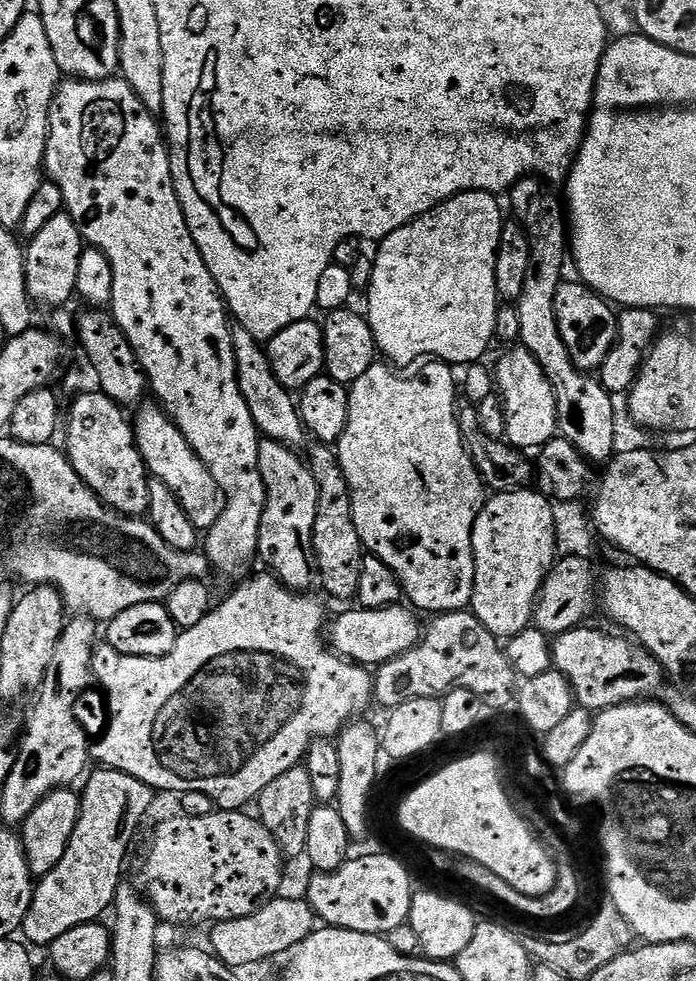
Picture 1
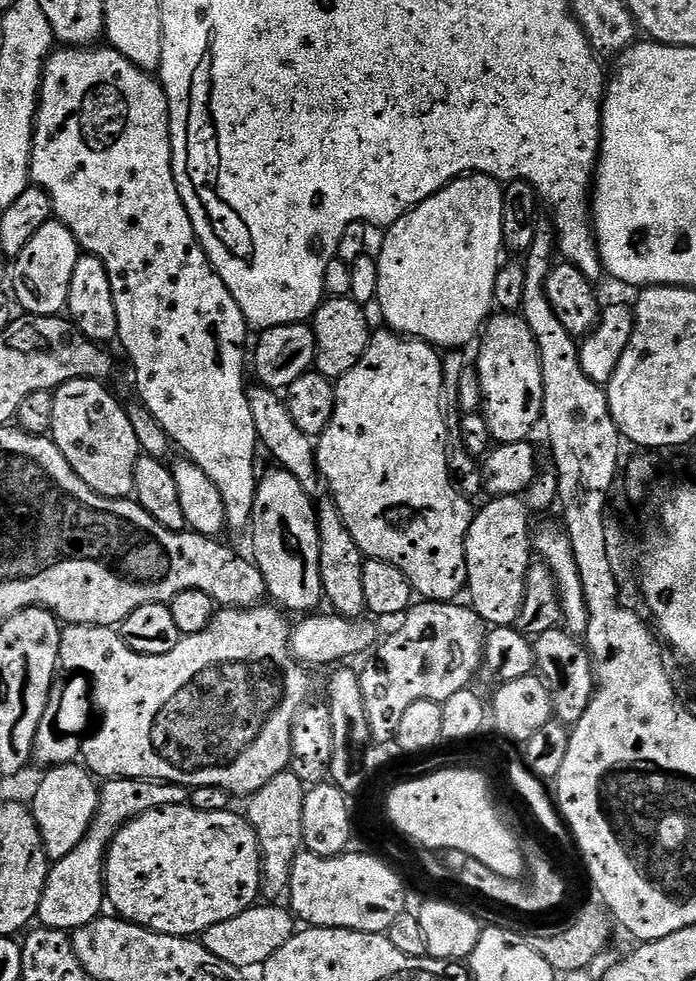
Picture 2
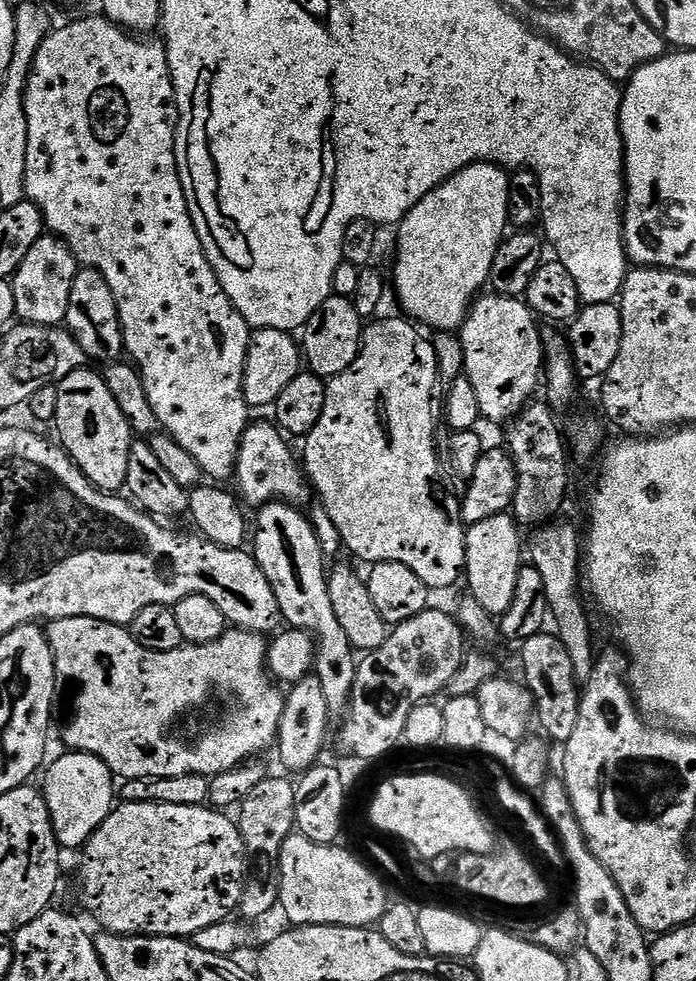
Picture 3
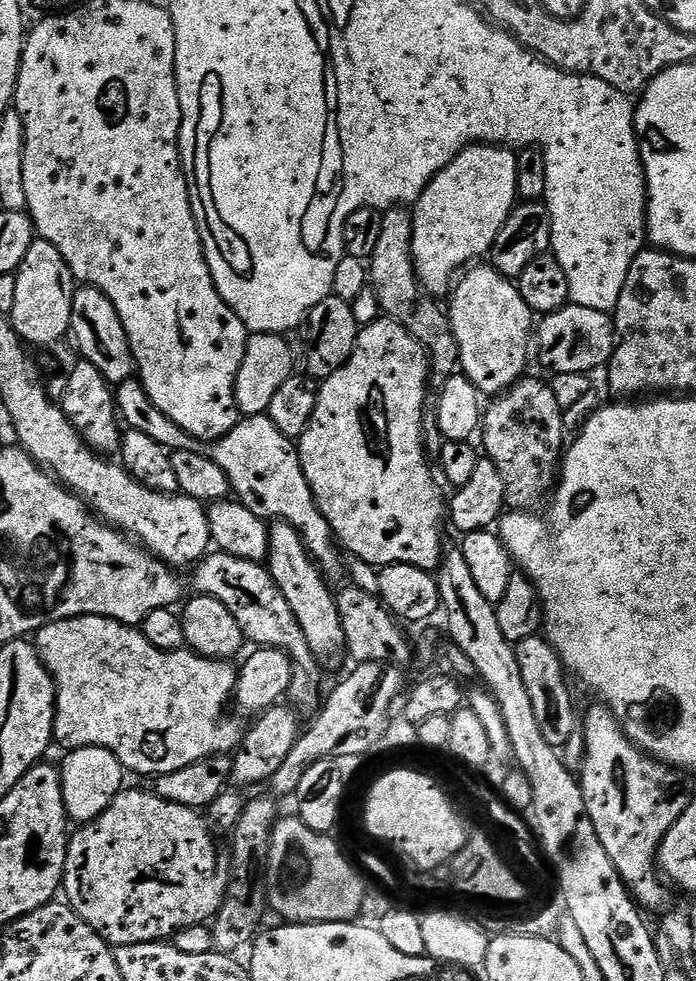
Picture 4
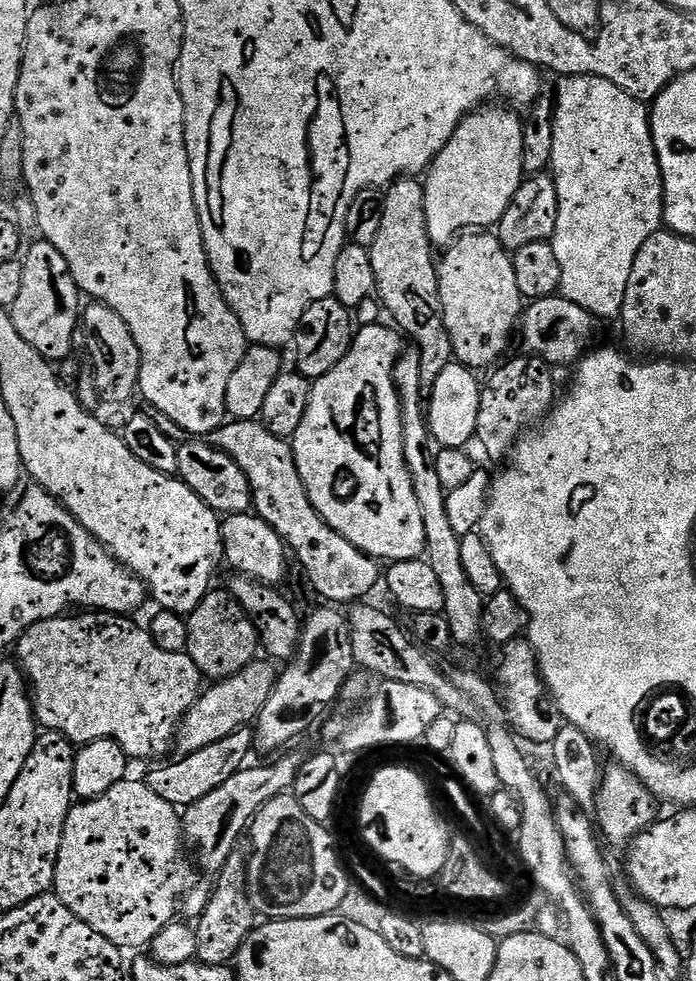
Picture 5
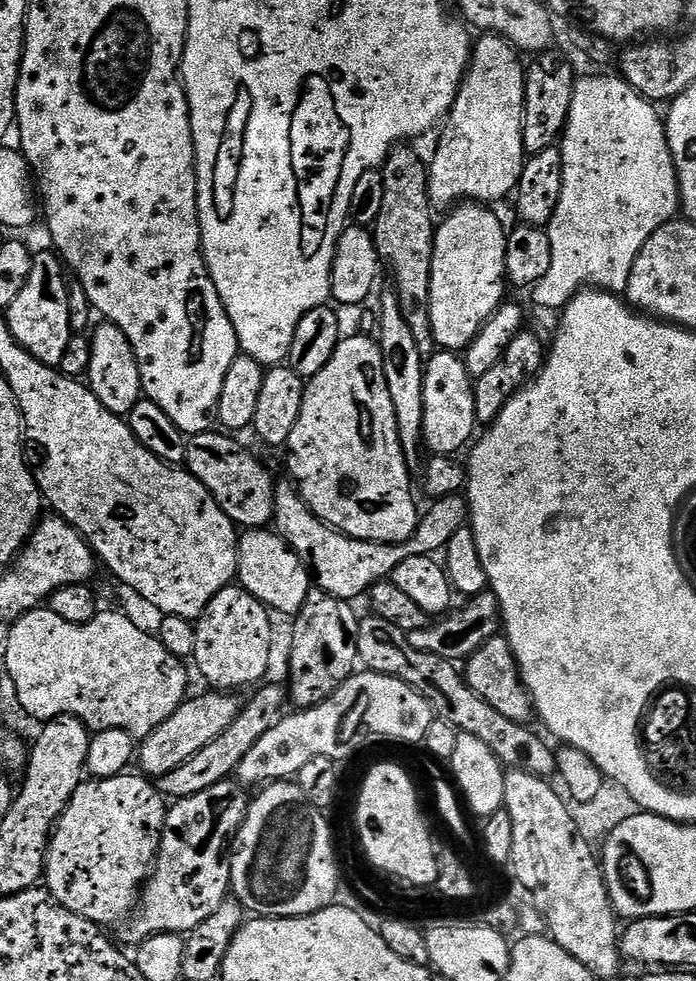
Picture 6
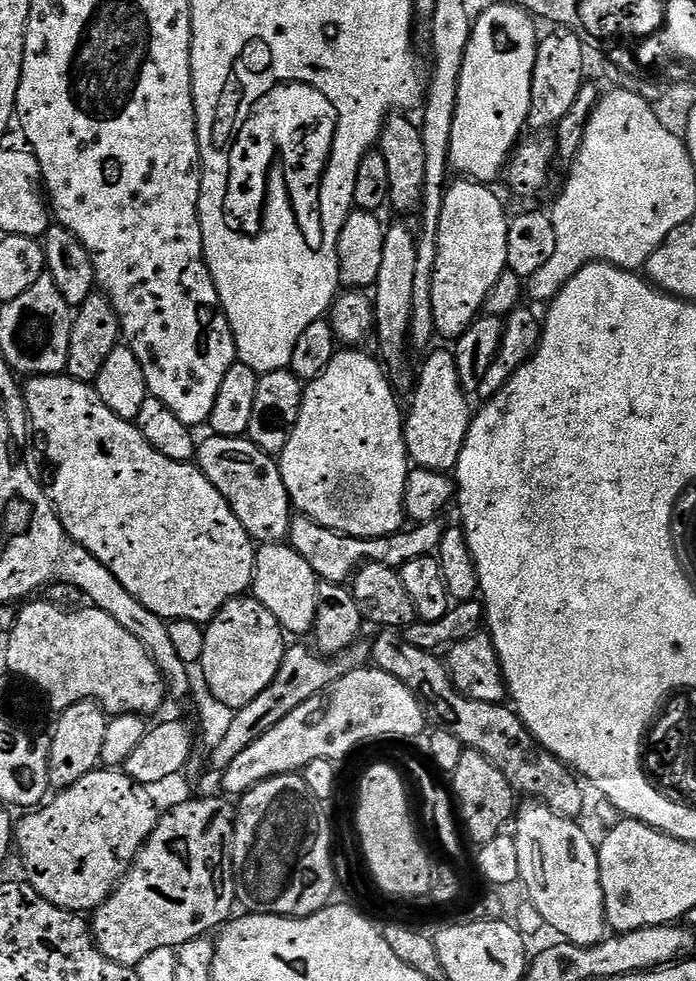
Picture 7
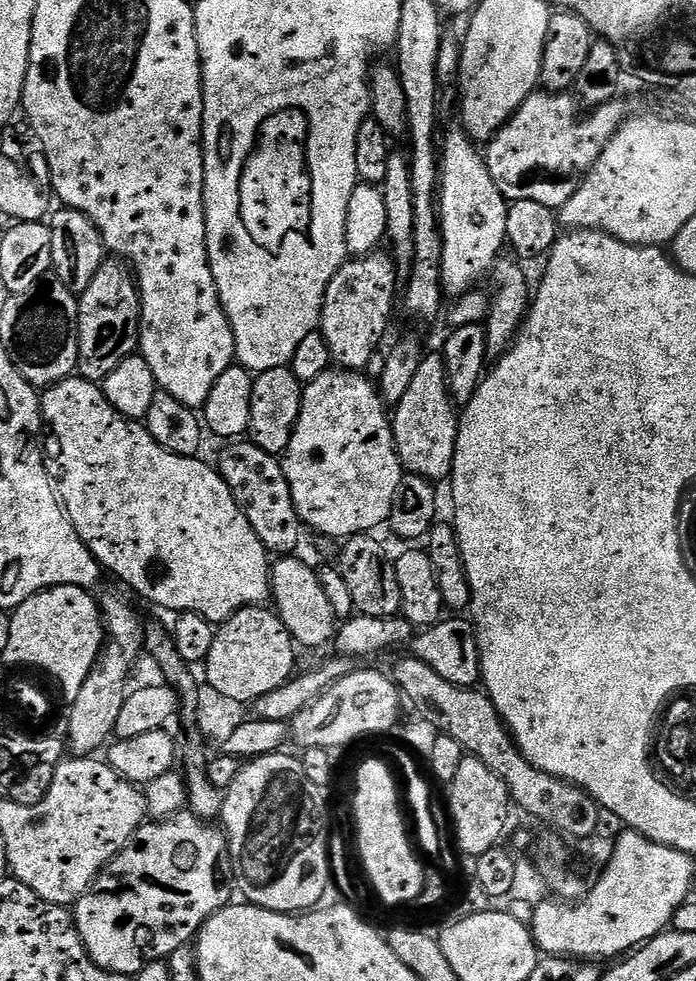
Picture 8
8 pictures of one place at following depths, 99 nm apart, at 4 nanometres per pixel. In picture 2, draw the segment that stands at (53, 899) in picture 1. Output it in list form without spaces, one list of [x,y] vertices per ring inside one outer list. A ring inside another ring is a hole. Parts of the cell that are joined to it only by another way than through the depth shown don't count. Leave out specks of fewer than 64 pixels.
[[[134,778],[107,781],[100,788],[100,805],[86,838],[82,838],[82,842],[78,842],[78,846],[74,846],[74,850],[70,850],[66,858],[55,861],[48,869],[38,913],[39,923],[43,927],[71,934],[76,929],[97,920],[106,908],[104,861],[108,859],[108,848],[112,845],[112,839],[120,833],[120,829],[128,821],[155,808],[186,804],[189,800],[189,789],[180,784],[165,784],[162,780],[135,780]]]

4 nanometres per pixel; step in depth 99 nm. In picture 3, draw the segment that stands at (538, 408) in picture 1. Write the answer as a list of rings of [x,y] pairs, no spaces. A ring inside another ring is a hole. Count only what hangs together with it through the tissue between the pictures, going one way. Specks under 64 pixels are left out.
[[[484,294],[469,308],[464,326],[458,332],[462,350],[465,351],[463,375],[467,376],[470,386],[474,386],[474,394],[478,394],[480,414],[485,421],[493,420],[496,424],[507,425],[533,403],[535,396],[532,395],[535,394],[539,384],[541,387],[544,372],[544,343],[540,337],[542,328],[536,323],[538,323],[536,313],[520,298]]]

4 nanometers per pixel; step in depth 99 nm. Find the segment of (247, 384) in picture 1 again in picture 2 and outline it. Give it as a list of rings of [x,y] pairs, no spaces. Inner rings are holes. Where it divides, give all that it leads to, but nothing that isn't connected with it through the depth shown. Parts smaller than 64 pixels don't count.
[[[263,386],[255,387],[254,389],[251,387],[247,393],[259,443],[278,460],[277,465],[283,471],[294,474],[294,478],[313,501],[325,499],[328,494],[327,485],[323,483],[323,477],[317,466],[313,439],[298,430],[298,426],[290,417],[287,403],[277,391]]]

